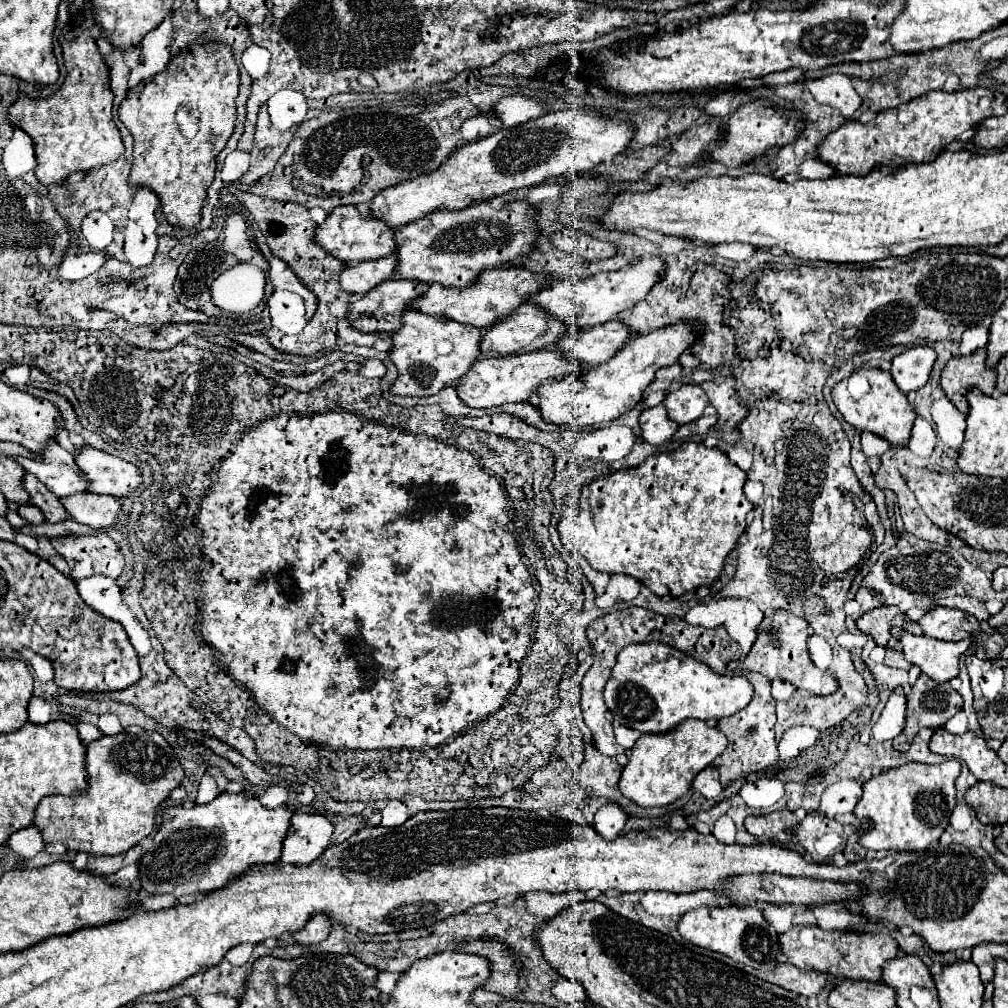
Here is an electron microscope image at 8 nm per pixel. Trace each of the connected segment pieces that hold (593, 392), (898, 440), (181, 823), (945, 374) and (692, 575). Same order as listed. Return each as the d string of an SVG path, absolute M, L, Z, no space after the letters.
M669 324L649 334L631 336L623 350L619 350L609 362L591 368L587 374L579 378L563 378L563 380L545 380L539 390L539 410L545 422L551 424L571 424L571 426L593 426L599 422L611 422L621 414L635 408L635 404L643 398L645 388L653 382L657 370L677 364L679 356L695 344L699 336L699 328L691 324Z
M859 368L849 378L843 378L841 382L837 382L831 390L831 396L843 420L855 426L857 430L861 432L869 430L889 440L889 444L893 446L907 446L913 420L917 418L917 414L907 402L907 396L895 386L889 372L879 370L879 368Z
M221 792L209 804L167 808L163 824L153 836L153 846L145 850L141 860L141 890L147 894L169 892L177 898L193 892L213 892L241 876L249 866L273 864L281 858L291 816L293 808L287 804L271 810L245 792Z
M981 348L969 356L951 358L941 372L941 388L945 396L957 406L959 412L967 414L967 392L971 388L979 388L983 394L995 392L997 372L985 364L987 350Z
M683 442L687 446L669 454L653 454L641 466L613 472L605 478L591 480L585 490L587 498L579 498L579 526L571 534L561 536L563 544L581 552L599 572L623 572L637 578L657 596L677 598L693 592L703 584L713 584L725 566L727 554L747 528L747 514L753 504L743 494L747 474L733 464L719 448L707 448L701 442Z

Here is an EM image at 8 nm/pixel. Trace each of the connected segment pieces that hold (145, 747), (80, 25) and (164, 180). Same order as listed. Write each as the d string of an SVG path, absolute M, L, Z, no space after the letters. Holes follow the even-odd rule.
M121 732L115 736L101 736L87 746L87 780L89 788L81 796L45 796L35 812L35 826L41 830L45 844L63 842L67 850L87 854L123 854L131 846L139 844L155 830L155 818L159 806L169 798L171 790L183 780L183 766L175 754L175 748L159 732Z
M93 10L73 14L73 18L65 24L59 36L67 66L67 76L61 88L47 98L19 96L9 108L11 124L25 130L35 142L35 176L45 186L63 182L77 170L101 168L103 164L117 160L123 152L123 140L113 122L113 92L109 86L109 66L105 64L97 42L89 32L93 26Z
M189 44L183 52L171 58L167 68L149 80L131 88L119 104L119 120L133 134L133 168L129 184L147 186L157 192L163 214L171 226L193 228L199 226L205 192L215 176L215 158L225 148L235 130L235 98L239 88L239 68L227 44ZM187 108L187 118L179 118L179 110Z

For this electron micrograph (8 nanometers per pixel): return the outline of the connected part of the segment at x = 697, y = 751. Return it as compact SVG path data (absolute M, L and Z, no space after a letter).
M683 720L669 734L667 732L663 732L663 734L641 734L641 738L631 748L629 762L625 764L625 768L621 772L619 788L625 794L625 798L629 798L631 802L635 802L637 806L643 806L643 808L671 804L671 802L681 798L691 788L691 782L695 780L695 776L703 768L711 766L715 762L715 758L719 758L723 754L725 746L727 746L727 738L725 738L725 734L721 734L721 730L711 728L705 722L697 722L697 720Z

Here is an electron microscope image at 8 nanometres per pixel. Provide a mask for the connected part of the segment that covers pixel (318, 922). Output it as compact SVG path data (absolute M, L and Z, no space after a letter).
M317 912L309 918L309 924L305 924L305 928L301 928L299 932L293 934L293 938L303 946L317 944L329 936L331 926L333 926L333 922L329 920L329 916L325 916L325 912Z

